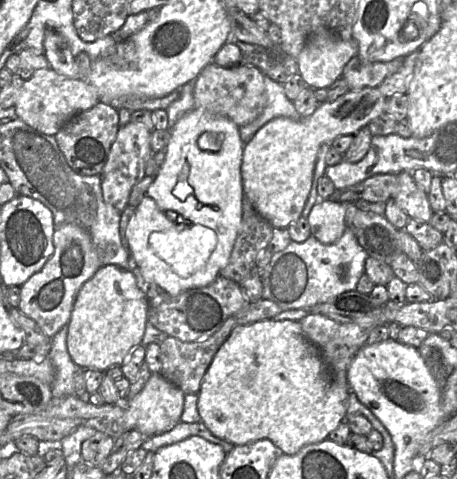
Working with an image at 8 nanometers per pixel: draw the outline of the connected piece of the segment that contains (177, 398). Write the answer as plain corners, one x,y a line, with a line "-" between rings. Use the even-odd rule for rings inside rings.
153,373
144,388
131,400
121,401
132,417
132,427
152,437
172,430
181,421
184,392

